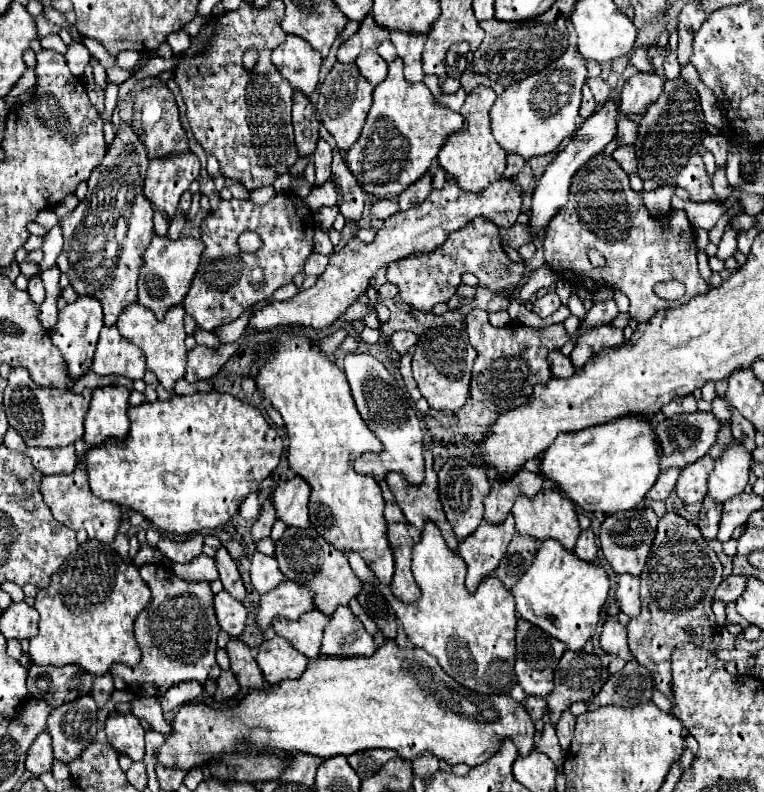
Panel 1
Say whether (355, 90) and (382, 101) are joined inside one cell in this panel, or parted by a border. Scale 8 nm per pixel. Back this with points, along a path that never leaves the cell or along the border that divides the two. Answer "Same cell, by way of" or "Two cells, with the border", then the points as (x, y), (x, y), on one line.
Two cells, with the border (347, 152), (353, 147), (353, 144), (355, 144), (355, 142), (359, 139), (359, 136), (361, 135), (367, 114), (371, 109), (374, 87)

